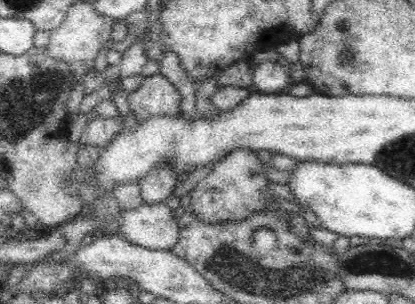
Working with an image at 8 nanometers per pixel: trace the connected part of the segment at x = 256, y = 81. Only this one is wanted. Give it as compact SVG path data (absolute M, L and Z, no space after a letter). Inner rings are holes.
M264 61L251 67L251 85L255 86L259 93L280 95L288 92L293 83L288 70L277 63Z

